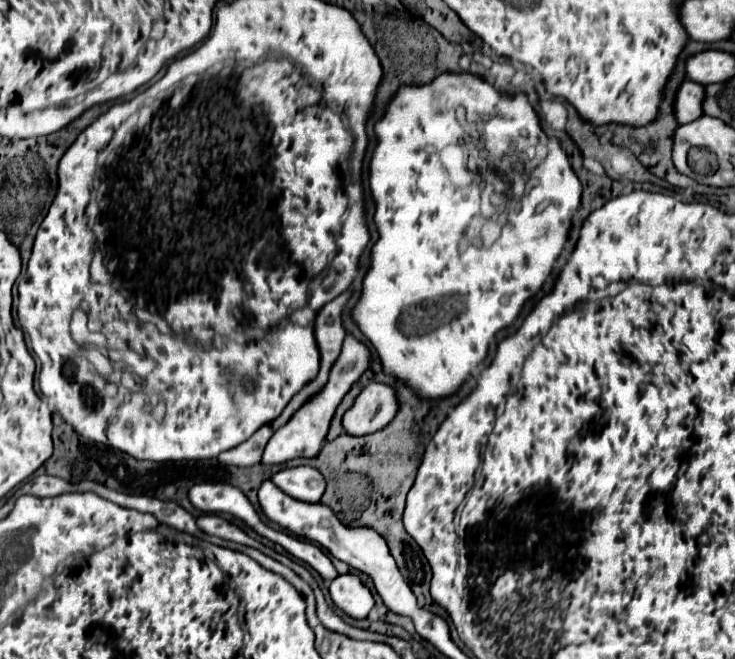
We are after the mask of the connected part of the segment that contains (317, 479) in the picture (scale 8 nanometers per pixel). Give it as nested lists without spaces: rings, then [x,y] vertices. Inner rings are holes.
[[[308,465],[282,469],[272,477],[272,483],[280,487],[286,495],[304,503],[318,503],[326,487],[324,475]]]

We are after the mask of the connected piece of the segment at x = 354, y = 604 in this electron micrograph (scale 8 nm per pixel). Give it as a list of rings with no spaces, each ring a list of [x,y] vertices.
[[[344,573],[332,579],[328,591],[334,605],[354,619],[366,617],[370,609],[374,607],[374,599],[368,587],[364,587],[362,581],[354,573]]]

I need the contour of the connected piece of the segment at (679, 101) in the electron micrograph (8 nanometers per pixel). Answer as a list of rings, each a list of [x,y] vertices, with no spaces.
[[[688,79],[682,81],[674,99],[674,115],[680,125],[690,123],[692,119],[698,119],[702,115],[700,99],[704,99],[704,87]]]

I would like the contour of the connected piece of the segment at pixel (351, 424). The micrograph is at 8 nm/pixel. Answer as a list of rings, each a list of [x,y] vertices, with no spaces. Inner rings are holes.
[[[382,383],[366,385],[354,405],[344,413],[342,427],[348,435],[368,435],[386,427],[398,411],[396,393]]]

